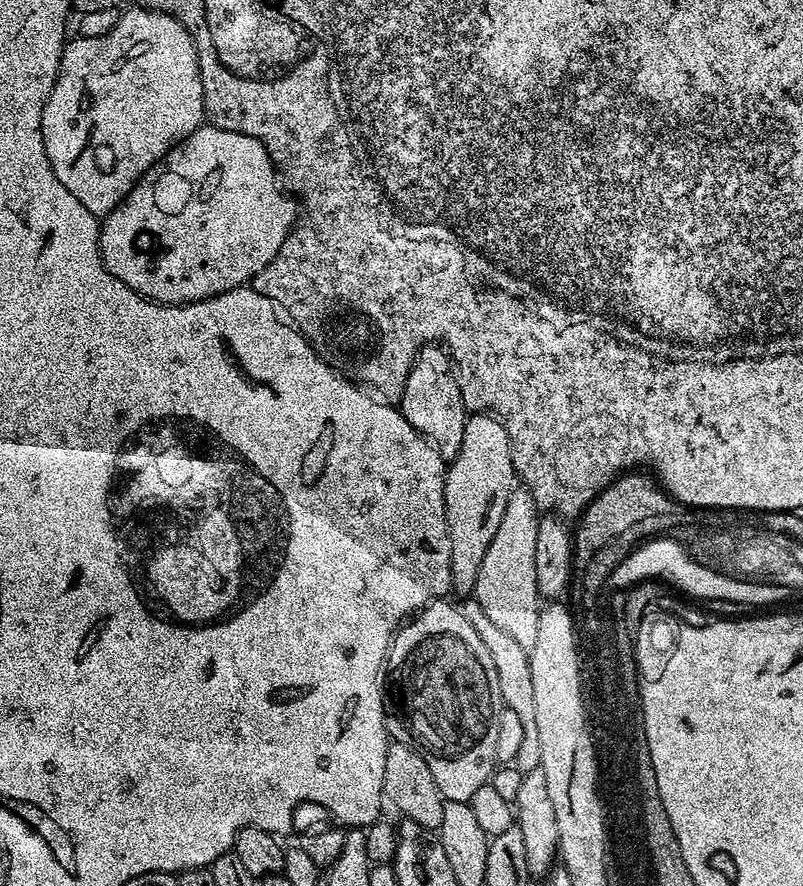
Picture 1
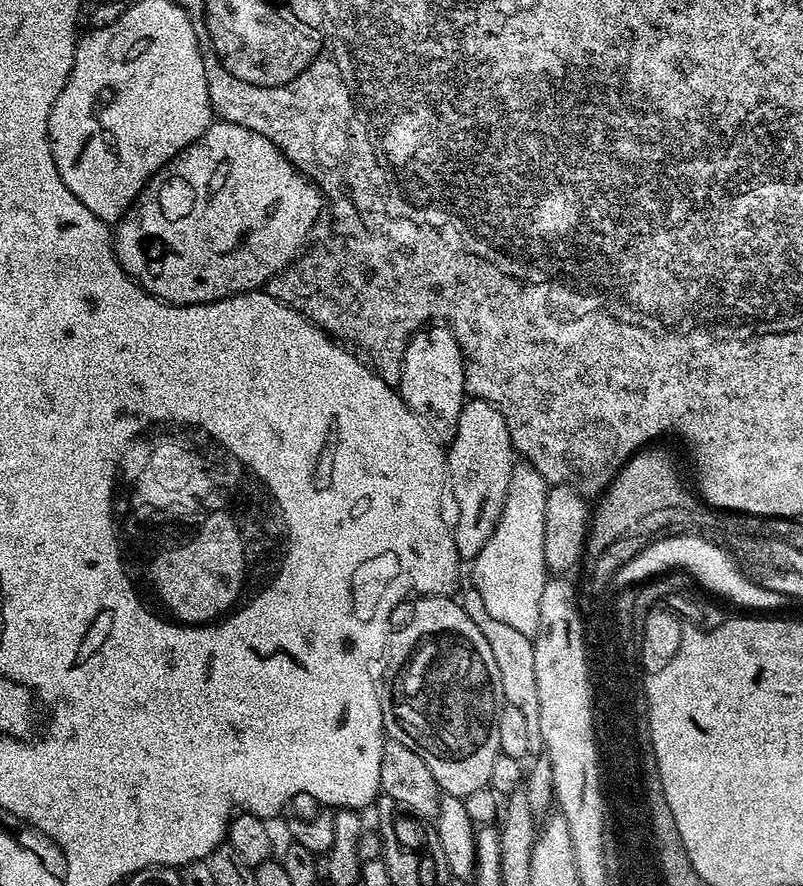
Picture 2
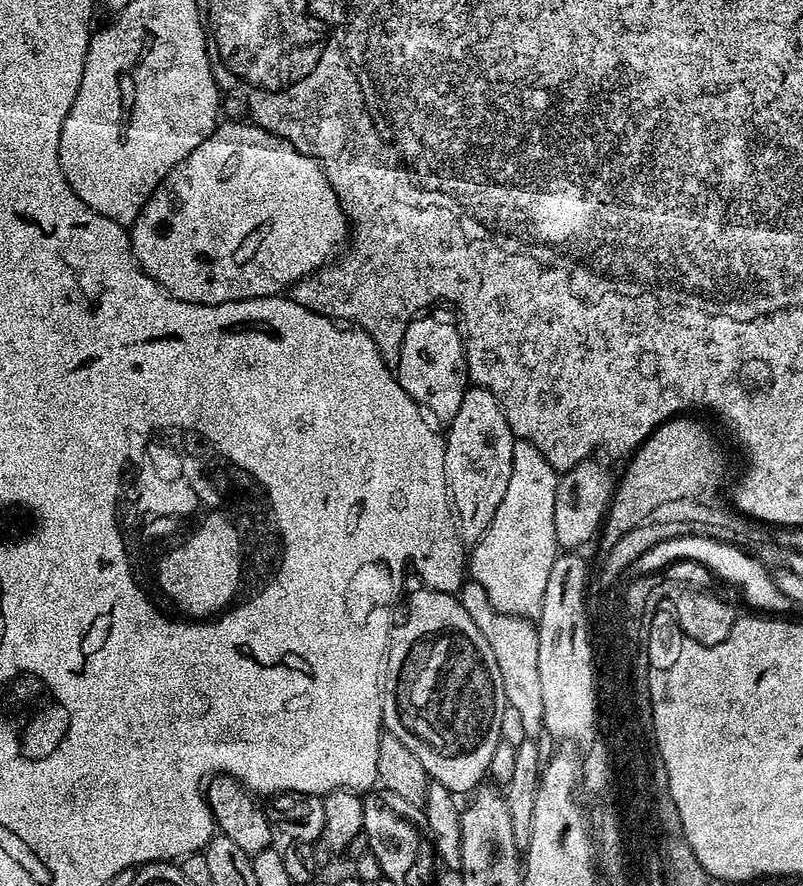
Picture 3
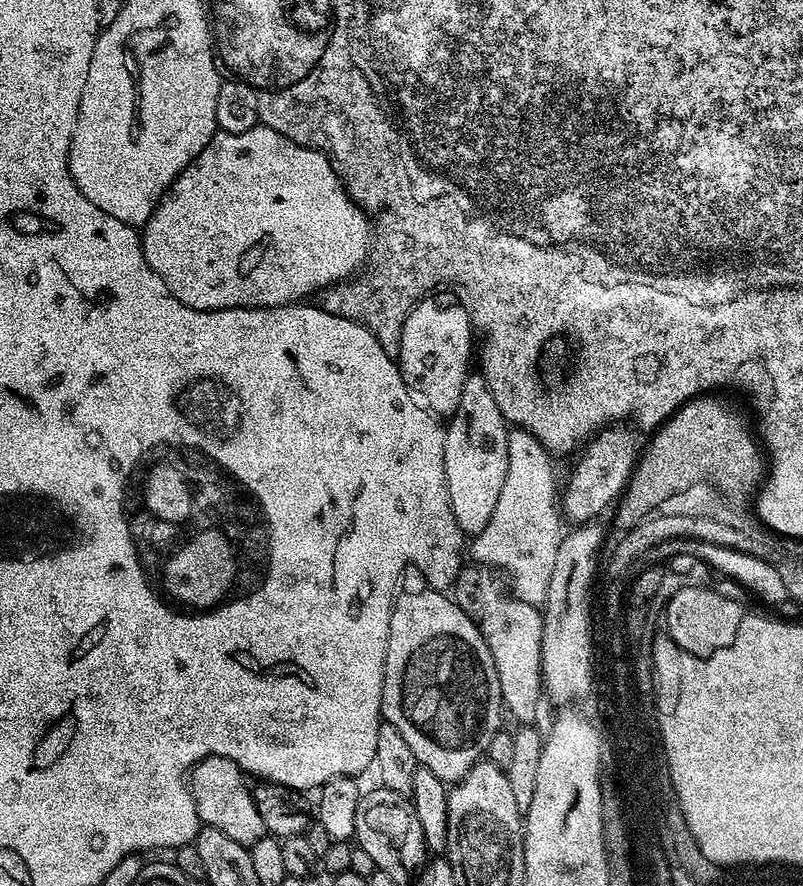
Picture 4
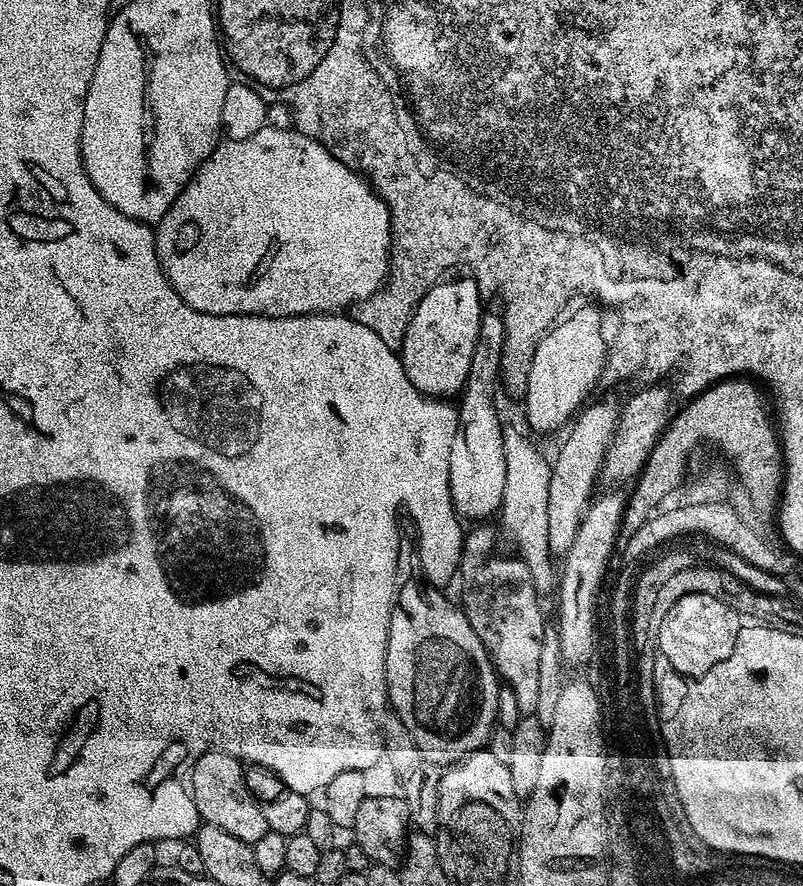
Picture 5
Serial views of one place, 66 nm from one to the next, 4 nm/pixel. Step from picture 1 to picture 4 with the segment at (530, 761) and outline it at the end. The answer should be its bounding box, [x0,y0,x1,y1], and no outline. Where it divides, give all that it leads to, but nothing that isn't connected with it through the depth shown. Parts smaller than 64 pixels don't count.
[454,562,544,726]

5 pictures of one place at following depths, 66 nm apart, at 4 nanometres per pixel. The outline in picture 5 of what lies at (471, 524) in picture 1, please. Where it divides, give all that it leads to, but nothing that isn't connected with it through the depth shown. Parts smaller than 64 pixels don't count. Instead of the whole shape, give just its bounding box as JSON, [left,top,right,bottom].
[450,315,506,522]

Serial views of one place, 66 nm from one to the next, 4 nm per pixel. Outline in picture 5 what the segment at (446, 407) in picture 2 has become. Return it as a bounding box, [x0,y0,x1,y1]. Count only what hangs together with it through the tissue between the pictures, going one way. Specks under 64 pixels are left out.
[398,274,482,398]

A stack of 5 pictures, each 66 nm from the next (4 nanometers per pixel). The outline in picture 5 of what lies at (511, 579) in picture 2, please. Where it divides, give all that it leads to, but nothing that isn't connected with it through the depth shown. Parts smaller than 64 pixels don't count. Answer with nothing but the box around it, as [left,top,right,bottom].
[498,422,554,590]

